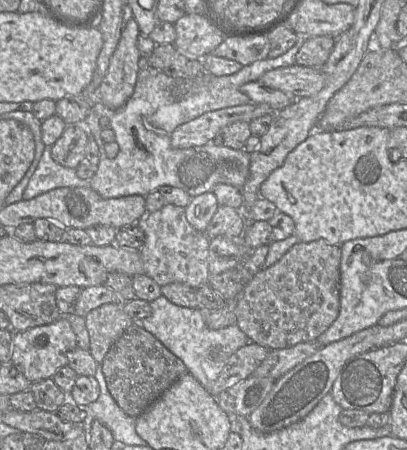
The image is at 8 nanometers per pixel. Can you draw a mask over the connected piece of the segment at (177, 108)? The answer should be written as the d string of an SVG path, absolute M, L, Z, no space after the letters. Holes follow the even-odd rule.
M297 35L295 45L284 54L255 61L226 76L214 76L205 72L194 79L176 80L147 65L147 60L141 60L134 91L127 102L117 110L110 110L101 101L95 100L83 122L99 149L99 165L92 179L81 179L76 174L76 168L67 168L56 163L51 157L51 147L45 146L39 164L23 193L23 200L30 200L62 187L90 187L106 199L129 195L145 197L164 185L180 188L192 198L212 191L217 184L228 184L241 190L249 174L250 153L214 142L177 149L171 145L171 135L179 125L206 112L250 103L248 96L240 91L240 87L259 80L269 70L296 64L296 54L308 38L305 35ZM102 116L109 118L115 142L119 146L117 156L112 159L107 157L105 142L101 138L99 119Z

